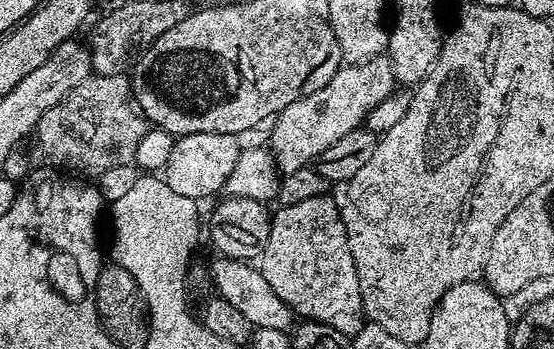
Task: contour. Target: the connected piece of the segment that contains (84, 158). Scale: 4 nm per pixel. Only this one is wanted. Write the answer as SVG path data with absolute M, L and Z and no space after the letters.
M90 74L42 114L36 124L34 140L53 160L53 165L65 164L80 172L99 174L110 166L118 166L135 157L138 142L142 142L150 125L132 99L129 77L120 75Z

